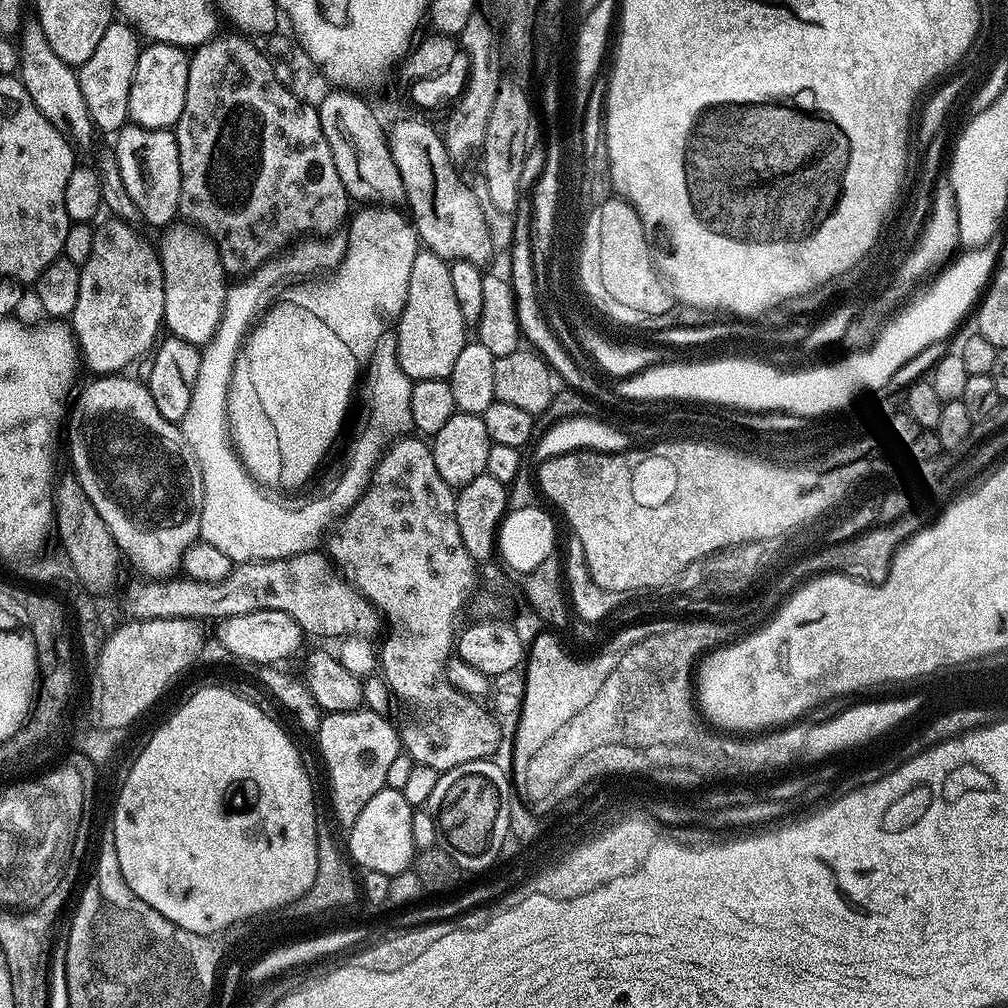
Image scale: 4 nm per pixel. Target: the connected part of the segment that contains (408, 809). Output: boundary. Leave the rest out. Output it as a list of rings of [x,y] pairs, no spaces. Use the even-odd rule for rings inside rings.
[[[386,786],[382,790],[378,790],[378,794],[374,794],[374,798],[370,798],[370,802],[366,802],[362,814],[358,814],[358,818],[346,832],[346,836],[348,836],[346,852],[351,863],[356,866],[361,864],[364,872],[381,872],[389,878],[396,876],[399,872],[409,871],[413,867],[414,857],[418,852],[414,846],[414,834],[410,834],[410,818],[414,811],[414,805],[406,802],[404,793],[399,787],[392,787]]]

